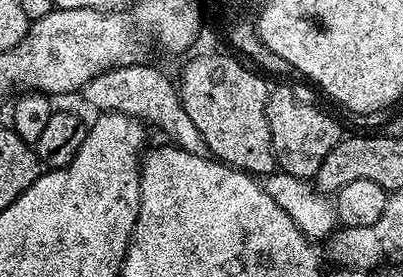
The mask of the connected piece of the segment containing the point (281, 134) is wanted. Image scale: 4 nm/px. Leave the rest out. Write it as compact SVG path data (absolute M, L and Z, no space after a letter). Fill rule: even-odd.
M280 85L268 94L266 119L270 123L270 139L272 154L276 157L279 172L289 173L305 179L315 178L318 167L322 167L322 159L330 155L330 151L340 142L342 130L332 117L327 117L320 109L312 105L303 105L296 98L296 93L286 86Z

